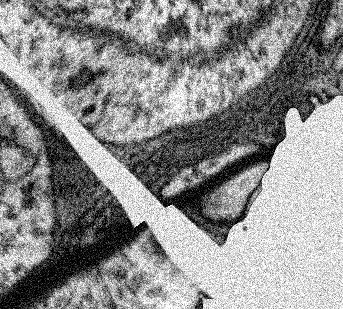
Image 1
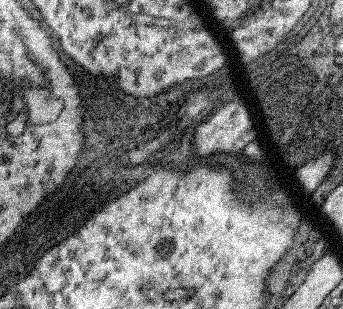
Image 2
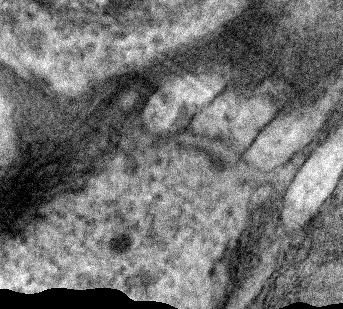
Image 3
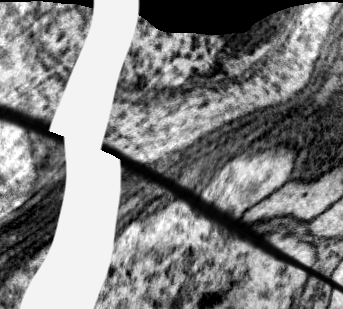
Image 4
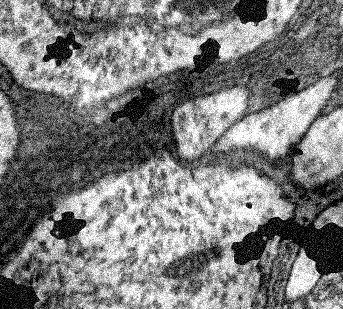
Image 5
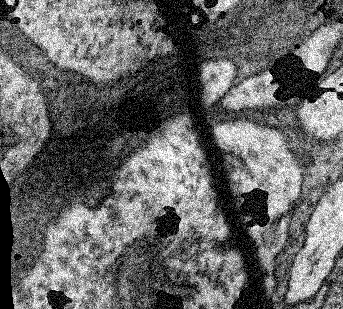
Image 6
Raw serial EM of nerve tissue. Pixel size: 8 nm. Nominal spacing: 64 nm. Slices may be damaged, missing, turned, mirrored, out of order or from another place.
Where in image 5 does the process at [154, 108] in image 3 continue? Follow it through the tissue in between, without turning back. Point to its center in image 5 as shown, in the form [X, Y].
[197, 123]

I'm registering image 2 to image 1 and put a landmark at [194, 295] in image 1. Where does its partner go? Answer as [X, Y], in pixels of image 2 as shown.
[240, 259]

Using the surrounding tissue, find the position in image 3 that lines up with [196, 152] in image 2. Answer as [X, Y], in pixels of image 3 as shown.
[137, 148]

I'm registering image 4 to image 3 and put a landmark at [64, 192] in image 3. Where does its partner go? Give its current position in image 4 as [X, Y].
[137, 235]

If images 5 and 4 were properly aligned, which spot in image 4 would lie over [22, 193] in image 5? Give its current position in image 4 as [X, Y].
[30, 211]

